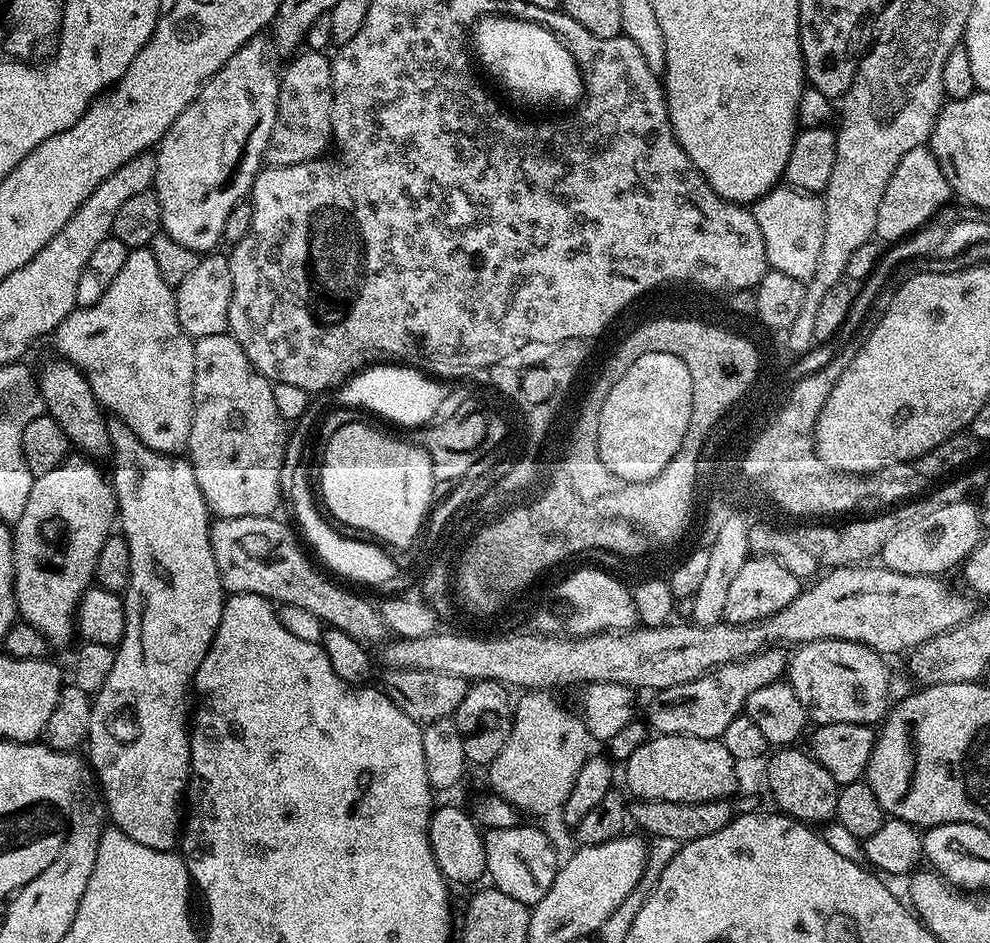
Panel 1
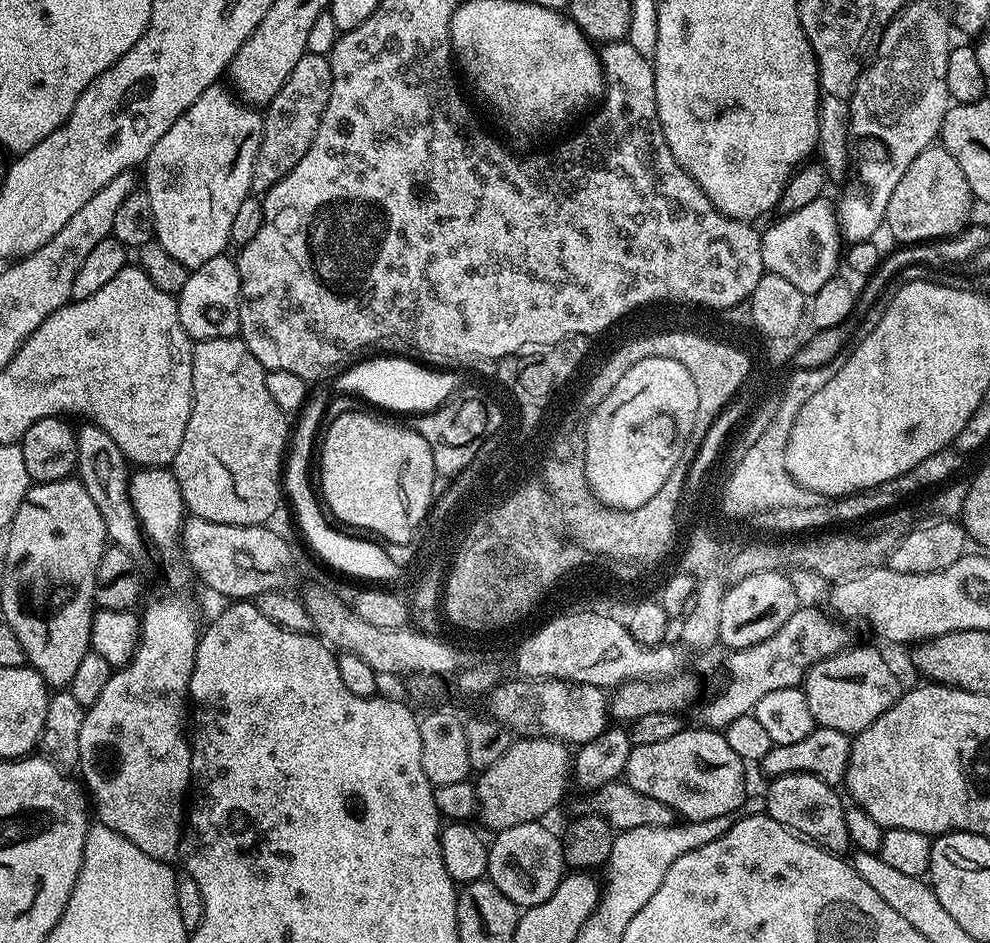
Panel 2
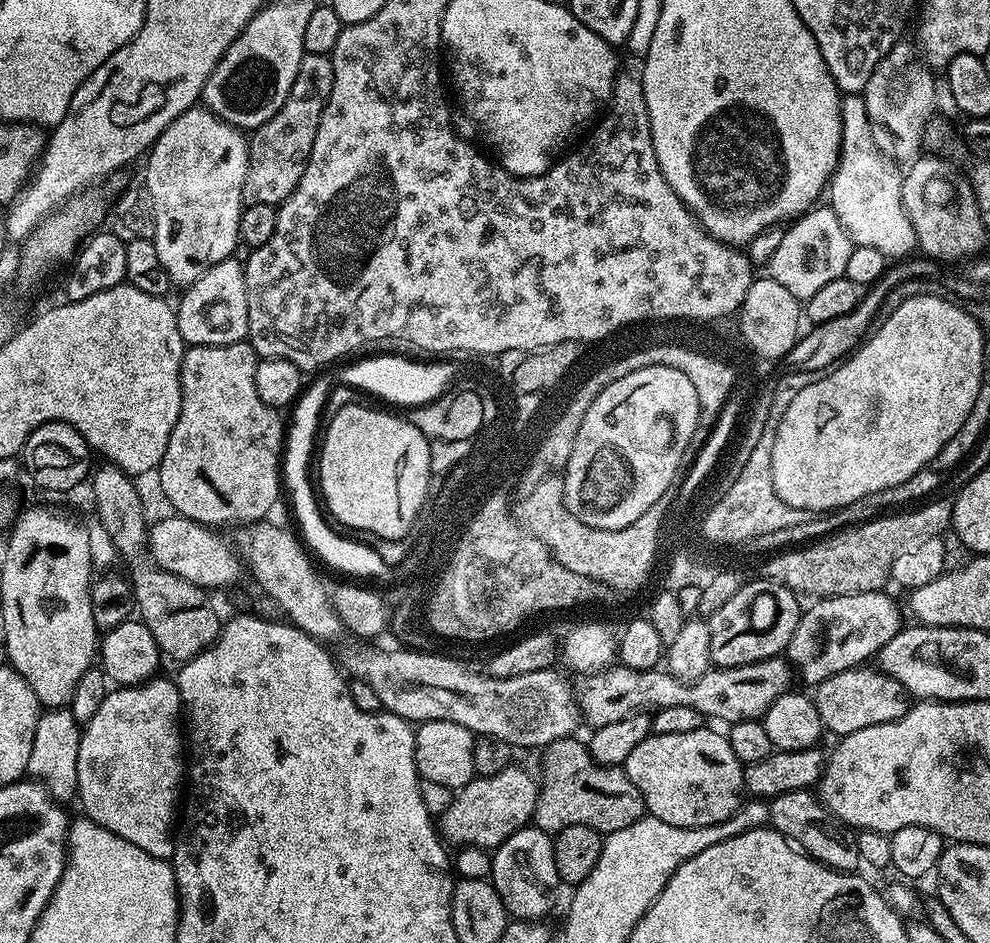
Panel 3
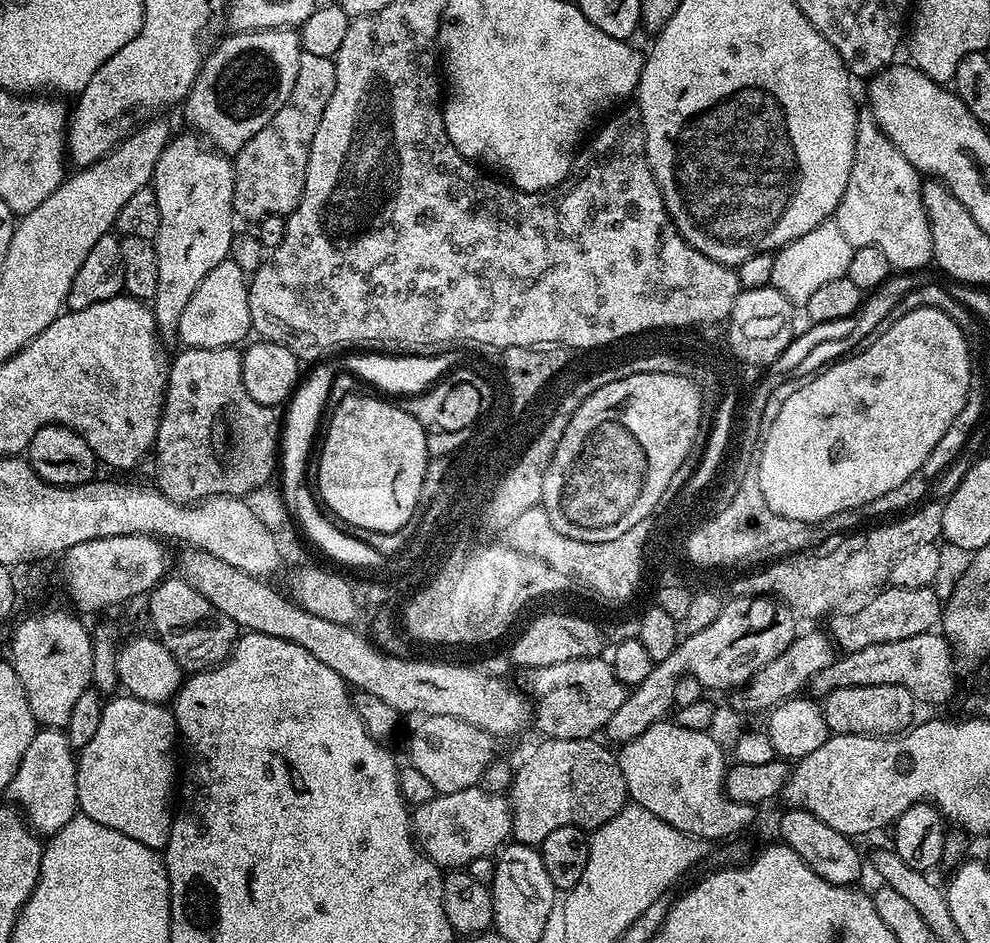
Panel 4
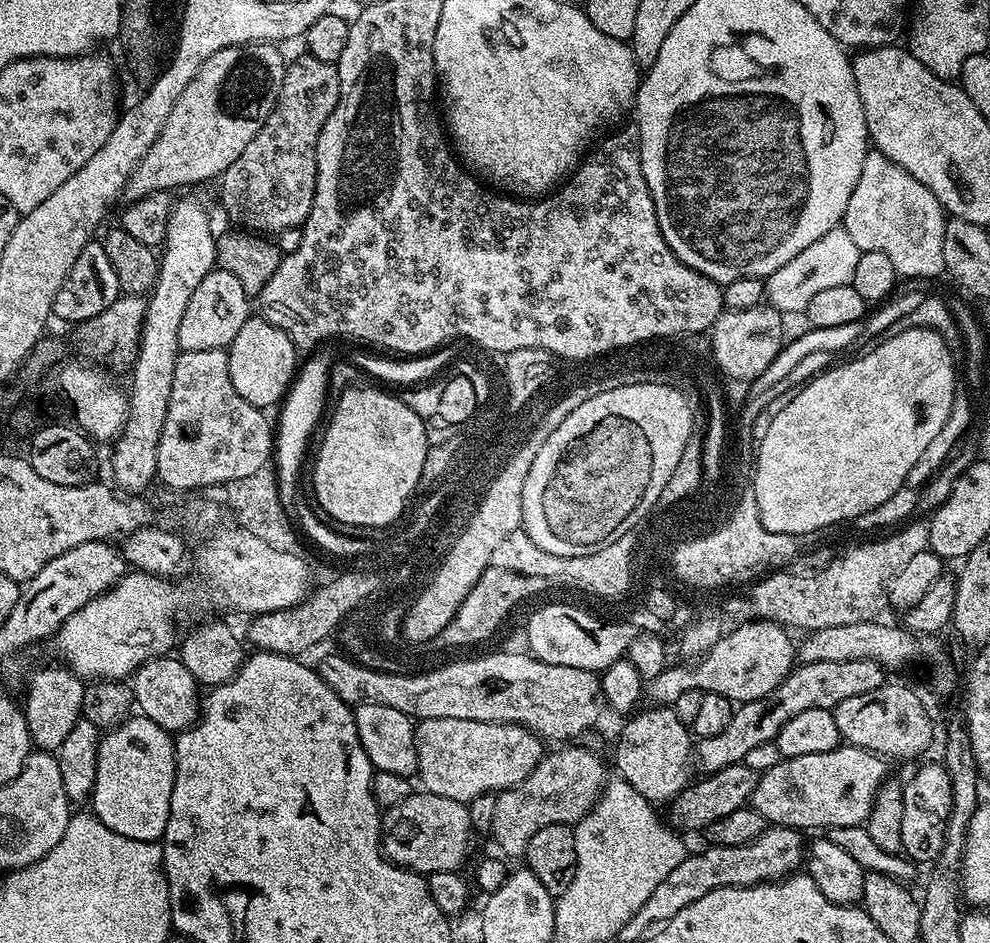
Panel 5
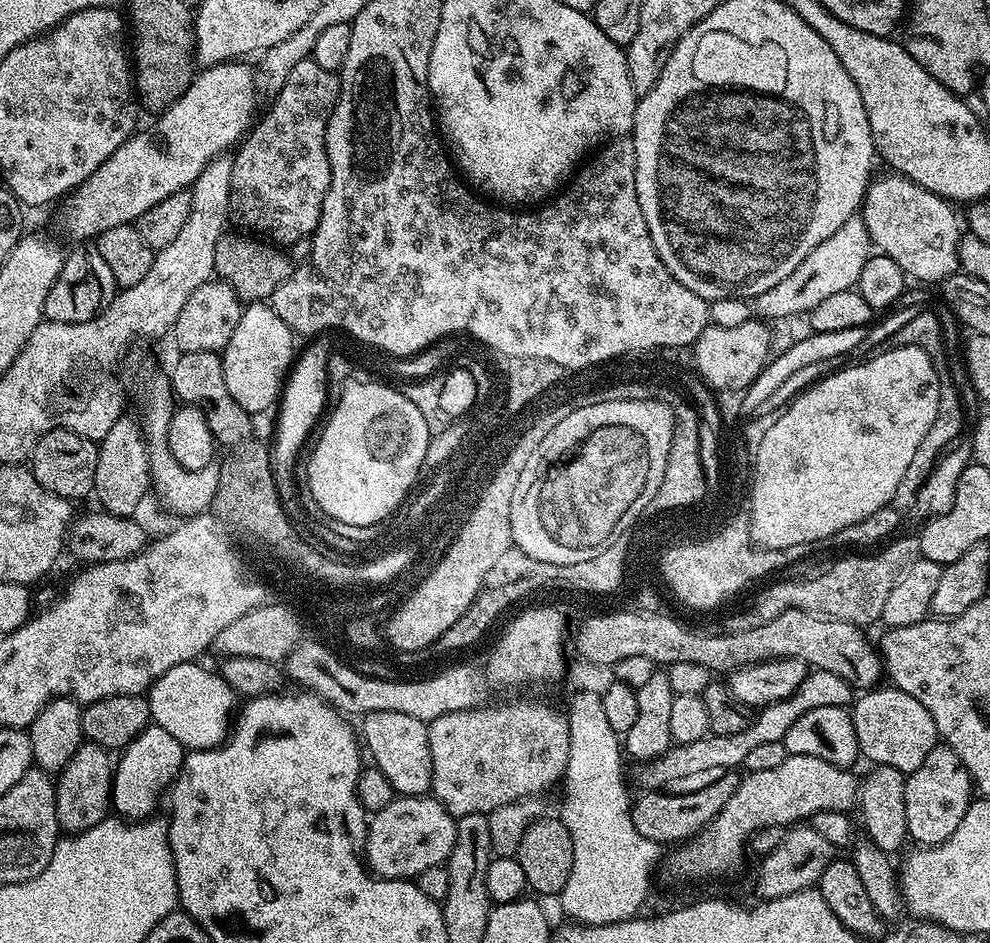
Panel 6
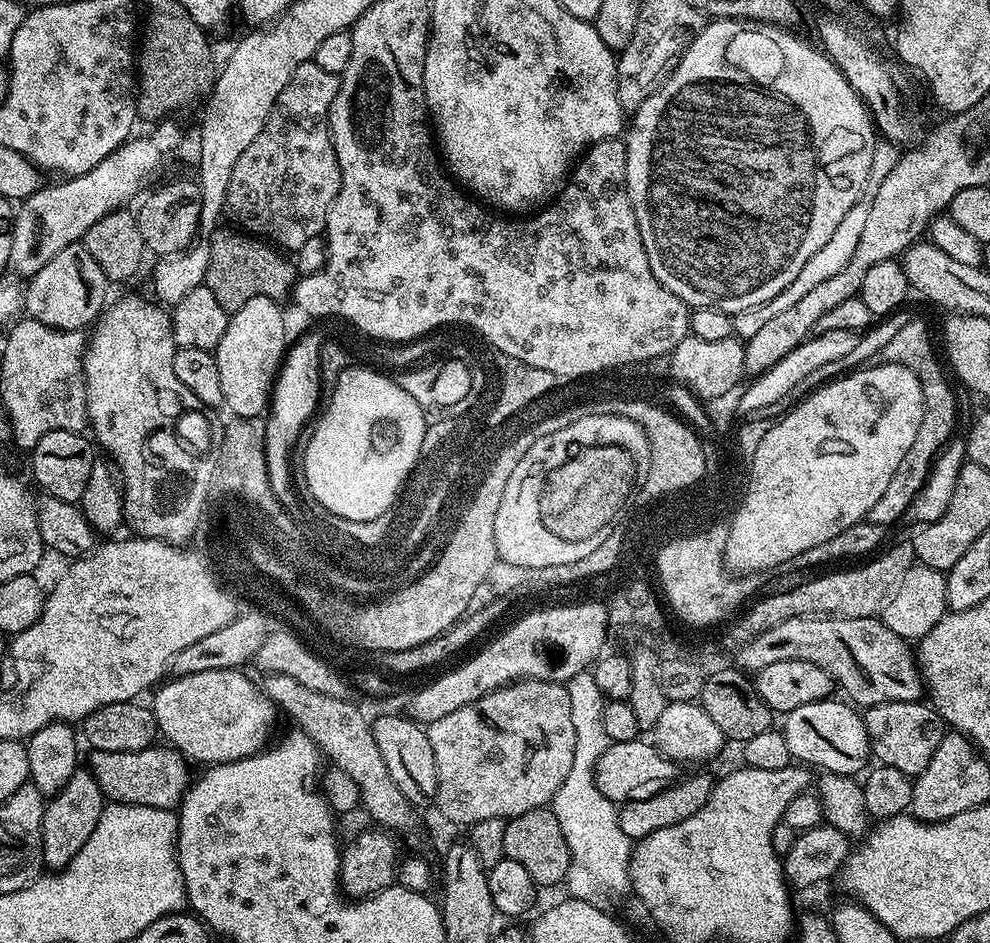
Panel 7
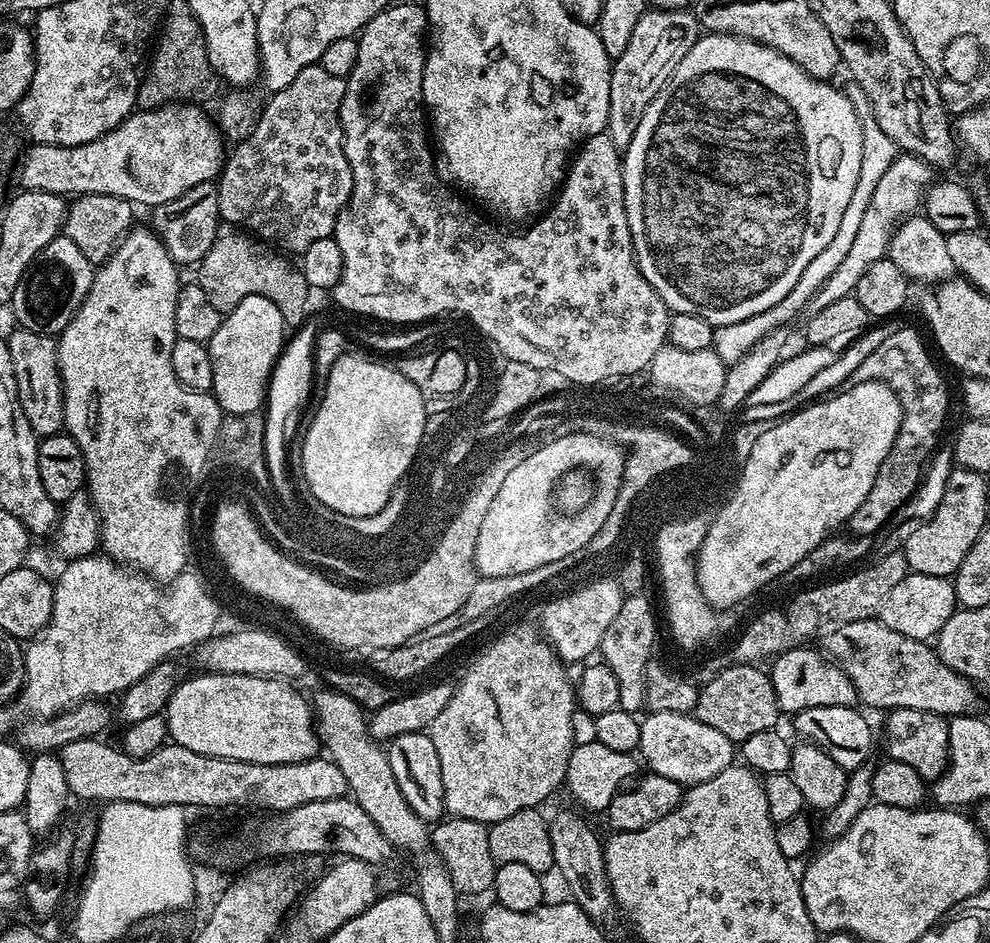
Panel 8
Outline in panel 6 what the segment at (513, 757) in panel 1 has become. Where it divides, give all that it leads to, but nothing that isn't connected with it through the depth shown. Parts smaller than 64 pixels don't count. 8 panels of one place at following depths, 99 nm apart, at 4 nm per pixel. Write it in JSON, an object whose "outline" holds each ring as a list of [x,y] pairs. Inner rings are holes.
{"outline":[[[431,794],[422,796],[397,795],[388,805],[383,806],[382,810],[371,813],[362,859],[375,875],[385,880],[412,880],[413,878],[419,878],[426,870],[430,870],[430,866],[447,865],[448,855],[454,850],[456,822],[457,817],[451,816],[440,805],[439,800]]]}

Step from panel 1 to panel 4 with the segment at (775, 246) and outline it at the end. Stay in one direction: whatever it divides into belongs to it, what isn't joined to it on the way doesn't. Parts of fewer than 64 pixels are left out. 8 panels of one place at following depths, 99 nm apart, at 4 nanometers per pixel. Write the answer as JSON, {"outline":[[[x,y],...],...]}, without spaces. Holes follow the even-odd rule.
{"outline":[[[835,222],[820,224],[775,253],[771,287],[777,288],[794,306],[802,306],[824,283],[848,275],[853,251]]]}

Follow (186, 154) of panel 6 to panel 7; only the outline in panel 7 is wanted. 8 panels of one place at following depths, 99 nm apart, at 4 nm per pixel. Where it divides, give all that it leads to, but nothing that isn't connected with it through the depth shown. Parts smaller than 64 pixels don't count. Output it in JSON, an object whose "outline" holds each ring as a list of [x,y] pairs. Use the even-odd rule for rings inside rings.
{"outline":[[[169,118],[157,123],[153,132],[145,136],[136,134],[125,140],[110,155],[102,158],[94,170],[61,179],[61,184],[52,184],[49,188],[48,185],[41,186],[37,192],[27,196],[14,212],[8,268],[16,271],[17,277],[32,277],[42,270],[42,266],[46,266],[46,262],[50,262],[50,258],[54,258],[54,254],[58,254],[58,250],[81,243],[86,230],[90,230],[94,222],[106,214],[121,211],[132,199],[135,201],[149,187],[147,184],[167,166],[168,159],[179,150],[180,128],[176,122]]]}

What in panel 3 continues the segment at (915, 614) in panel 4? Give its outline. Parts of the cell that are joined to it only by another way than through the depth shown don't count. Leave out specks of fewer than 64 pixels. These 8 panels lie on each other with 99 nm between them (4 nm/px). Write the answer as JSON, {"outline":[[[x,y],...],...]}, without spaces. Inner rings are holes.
{"outline":[[[887,591],[859,592],[853,596],[829,596],[817,599],[812,605],[805,607],[800,613],[800,621],[790,638],[786,649],[786,659],[793,669],[809,686],[821,684],[833,672],[841,672],[847,668],[861,667],[871,661],[876,653],[900,633],[900,608],[887,596]]]}

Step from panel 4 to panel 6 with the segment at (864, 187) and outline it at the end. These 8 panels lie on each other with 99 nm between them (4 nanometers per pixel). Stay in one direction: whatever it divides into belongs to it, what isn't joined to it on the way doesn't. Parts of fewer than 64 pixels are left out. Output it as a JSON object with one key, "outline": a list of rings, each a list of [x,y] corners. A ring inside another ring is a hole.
{"outline":[[[899,174],[887,175],[881,180],[873,179],[864,194],[862,219],[873,245],[883,255],[894,258],[894,262],[902,266],[905,277],[912,279],[913,276],[916,280],[937,280],[937,282],[947,280],[958,268],[956,251],[962,235],[962,220],[961,217],[960,220],[956,217],[957,209],[949,201],[935,196],[930,190],[918,186],[913,180],[907,180]]]}

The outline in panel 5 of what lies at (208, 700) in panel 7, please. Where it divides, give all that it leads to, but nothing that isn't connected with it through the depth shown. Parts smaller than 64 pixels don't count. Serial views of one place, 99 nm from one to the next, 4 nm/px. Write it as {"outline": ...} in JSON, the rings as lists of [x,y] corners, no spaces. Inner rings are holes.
{"outline":[[[175,655],[146,662],[130,677],[132,698],[139,715],[158,722],[168,732],[179,734],[196,723],[202,711],[202,692],[196,679]],[[200,691],[200,692],[199,692]]]}

